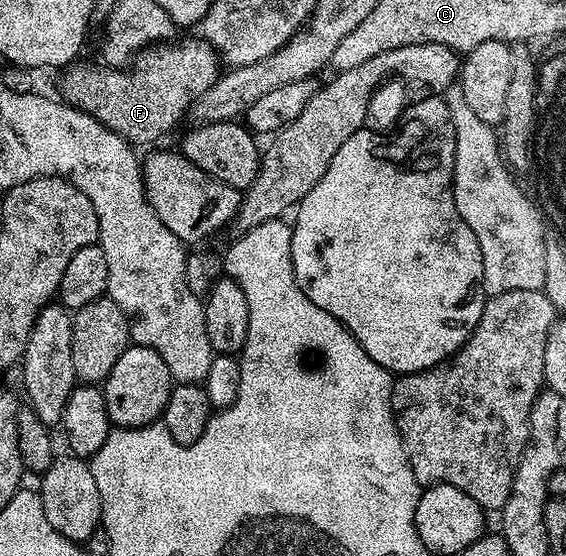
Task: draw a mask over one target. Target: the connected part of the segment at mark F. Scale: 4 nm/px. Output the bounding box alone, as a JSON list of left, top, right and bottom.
[61,38,220,144]

